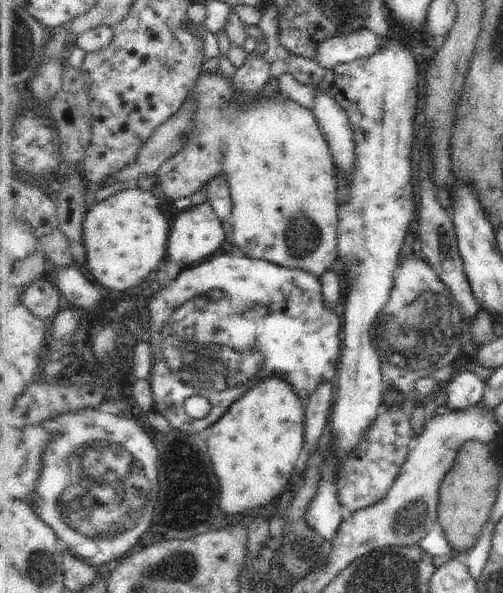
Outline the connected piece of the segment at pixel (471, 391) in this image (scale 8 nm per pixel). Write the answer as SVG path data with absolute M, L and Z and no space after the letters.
M470 371L456 373L444 384L446 392L446 407L453 411L466 411L476 405L484 395L486 381Z

